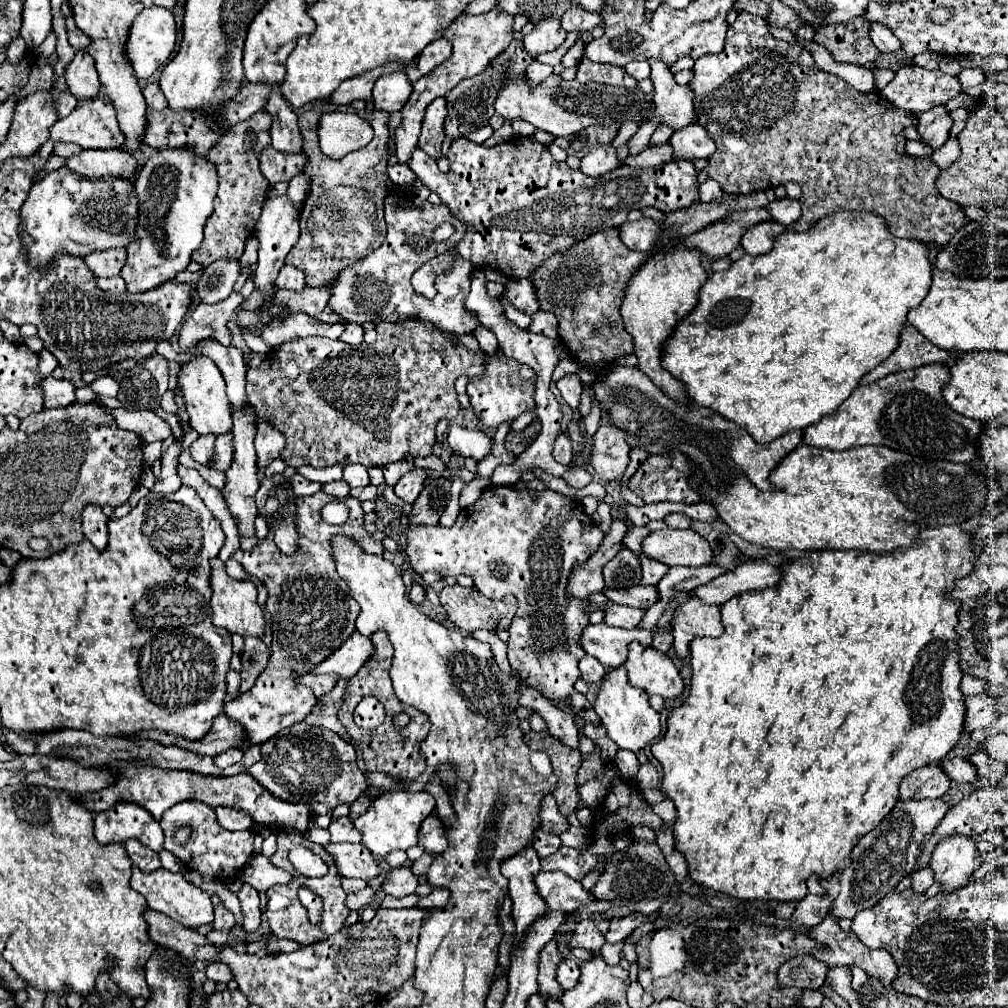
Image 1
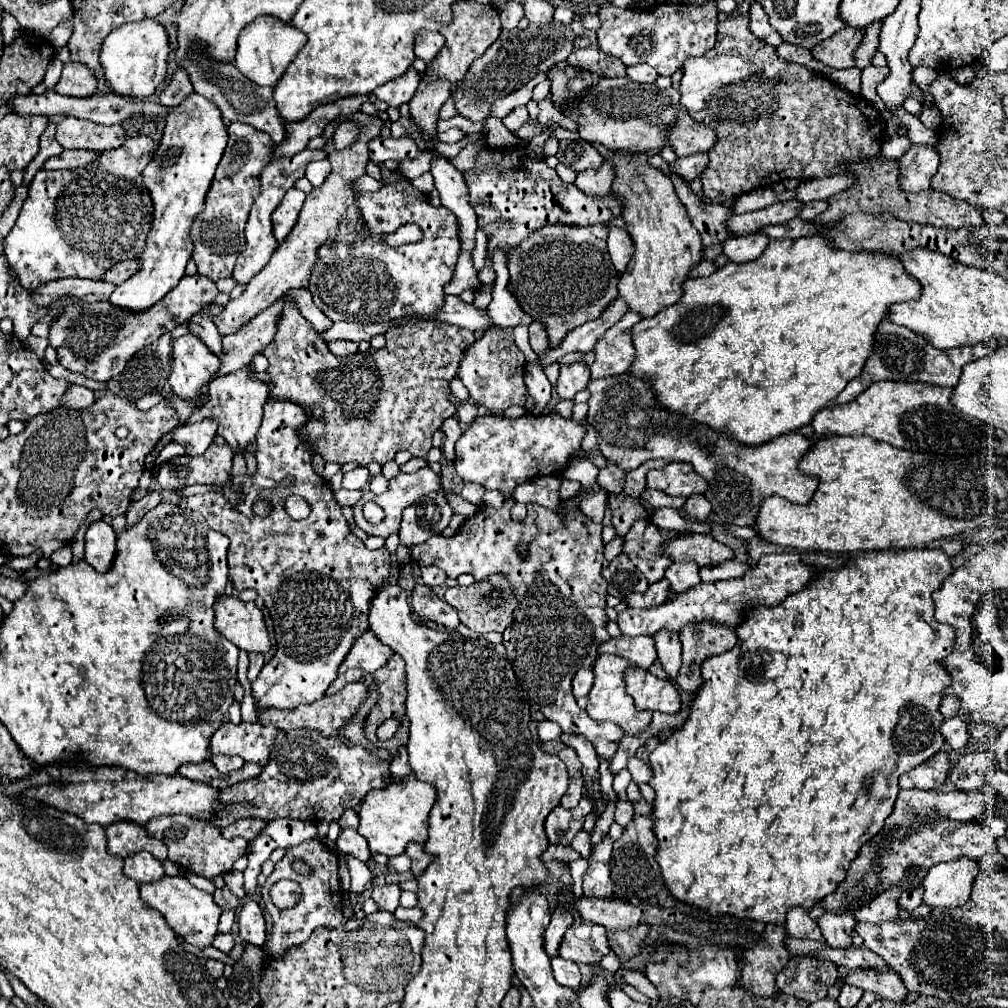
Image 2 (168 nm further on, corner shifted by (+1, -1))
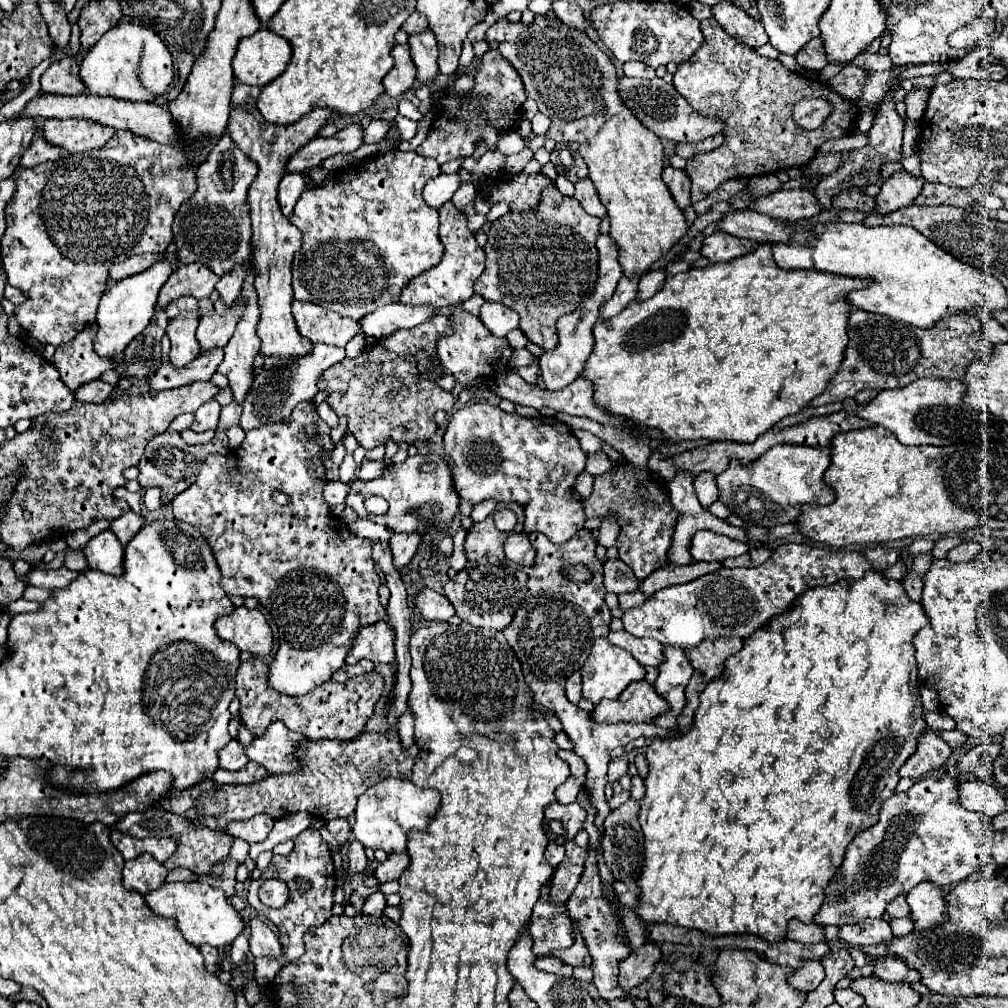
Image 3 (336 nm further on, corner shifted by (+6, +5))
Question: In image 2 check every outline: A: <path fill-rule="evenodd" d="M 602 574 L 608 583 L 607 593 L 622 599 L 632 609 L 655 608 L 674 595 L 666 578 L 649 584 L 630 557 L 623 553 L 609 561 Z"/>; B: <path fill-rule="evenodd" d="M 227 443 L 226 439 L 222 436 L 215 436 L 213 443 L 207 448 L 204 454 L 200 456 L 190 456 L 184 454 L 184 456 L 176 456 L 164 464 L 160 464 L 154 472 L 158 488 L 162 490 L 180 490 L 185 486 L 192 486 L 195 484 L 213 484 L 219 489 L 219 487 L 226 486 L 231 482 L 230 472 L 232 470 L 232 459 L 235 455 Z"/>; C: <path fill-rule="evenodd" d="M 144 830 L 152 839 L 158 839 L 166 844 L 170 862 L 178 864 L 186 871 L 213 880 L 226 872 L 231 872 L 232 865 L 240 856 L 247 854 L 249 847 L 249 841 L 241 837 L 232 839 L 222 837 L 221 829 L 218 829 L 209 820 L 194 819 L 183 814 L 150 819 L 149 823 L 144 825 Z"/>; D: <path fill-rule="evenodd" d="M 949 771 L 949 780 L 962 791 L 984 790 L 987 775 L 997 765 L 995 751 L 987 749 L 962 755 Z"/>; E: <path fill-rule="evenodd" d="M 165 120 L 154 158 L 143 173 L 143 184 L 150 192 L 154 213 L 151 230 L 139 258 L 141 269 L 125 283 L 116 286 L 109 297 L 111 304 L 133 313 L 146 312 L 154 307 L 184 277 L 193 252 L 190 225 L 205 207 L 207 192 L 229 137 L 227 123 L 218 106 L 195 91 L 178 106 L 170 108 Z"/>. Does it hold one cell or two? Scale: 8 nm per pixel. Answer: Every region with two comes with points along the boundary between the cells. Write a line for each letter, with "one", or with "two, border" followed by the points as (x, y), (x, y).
A: two, border (649, 584), (644, 591), (629, 593), (622, 599)
B: one
C: one
D: one
E: one

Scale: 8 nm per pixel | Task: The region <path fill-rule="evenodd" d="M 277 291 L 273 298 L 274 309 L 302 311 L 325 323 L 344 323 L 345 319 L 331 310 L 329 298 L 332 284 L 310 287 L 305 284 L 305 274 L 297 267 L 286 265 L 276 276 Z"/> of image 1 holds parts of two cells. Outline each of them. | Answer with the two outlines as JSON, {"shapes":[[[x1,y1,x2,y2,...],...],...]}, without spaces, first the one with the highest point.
{"shapes":[[[286,265,279,270,276,276,276,286,278,289,291,289,302,291,305,286,305,274,297,267]],[[332,284,322,287,305,285,302,291,277,289,273,298,274,309,302,311,303,314,311,315,311,318,319,319,325,323,344,323,345,319,332,311,329,306,331,288]]]}

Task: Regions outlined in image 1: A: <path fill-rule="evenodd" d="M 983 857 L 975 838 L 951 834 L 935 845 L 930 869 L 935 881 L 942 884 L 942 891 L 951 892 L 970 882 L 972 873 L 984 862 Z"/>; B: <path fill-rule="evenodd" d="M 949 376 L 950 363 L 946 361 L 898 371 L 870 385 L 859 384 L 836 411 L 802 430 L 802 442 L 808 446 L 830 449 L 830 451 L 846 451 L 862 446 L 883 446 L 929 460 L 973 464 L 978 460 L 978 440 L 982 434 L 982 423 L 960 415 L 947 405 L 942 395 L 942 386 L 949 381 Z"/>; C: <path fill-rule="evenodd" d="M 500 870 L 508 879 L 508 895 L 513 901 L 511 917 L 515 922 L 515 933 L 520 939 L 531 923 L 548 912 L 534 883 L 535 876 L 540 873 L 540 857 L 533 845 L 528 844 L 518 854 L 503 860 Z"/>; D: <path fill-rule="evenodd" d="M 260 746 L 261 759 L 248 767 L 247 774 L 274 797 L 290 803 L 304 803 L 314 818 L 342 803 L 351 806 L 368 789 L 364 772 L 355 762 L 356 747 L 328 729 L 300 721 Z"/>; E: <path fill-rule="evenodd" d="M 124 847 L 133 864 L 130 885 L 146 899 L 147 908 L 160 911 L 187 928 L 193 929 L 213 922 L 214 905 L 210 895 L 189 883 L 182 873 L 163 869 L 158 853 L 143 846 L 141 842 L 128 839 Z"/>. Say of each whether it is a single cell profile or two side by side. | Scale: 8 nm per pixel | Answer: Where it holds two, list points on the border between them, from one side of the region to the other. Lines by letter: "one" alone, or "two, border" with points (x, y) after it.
A: one
B: one
C: one
D: one
E: two, border (133, 865), (136, 865), (145, 872), (151, 872), (155, 868), (161, 867)

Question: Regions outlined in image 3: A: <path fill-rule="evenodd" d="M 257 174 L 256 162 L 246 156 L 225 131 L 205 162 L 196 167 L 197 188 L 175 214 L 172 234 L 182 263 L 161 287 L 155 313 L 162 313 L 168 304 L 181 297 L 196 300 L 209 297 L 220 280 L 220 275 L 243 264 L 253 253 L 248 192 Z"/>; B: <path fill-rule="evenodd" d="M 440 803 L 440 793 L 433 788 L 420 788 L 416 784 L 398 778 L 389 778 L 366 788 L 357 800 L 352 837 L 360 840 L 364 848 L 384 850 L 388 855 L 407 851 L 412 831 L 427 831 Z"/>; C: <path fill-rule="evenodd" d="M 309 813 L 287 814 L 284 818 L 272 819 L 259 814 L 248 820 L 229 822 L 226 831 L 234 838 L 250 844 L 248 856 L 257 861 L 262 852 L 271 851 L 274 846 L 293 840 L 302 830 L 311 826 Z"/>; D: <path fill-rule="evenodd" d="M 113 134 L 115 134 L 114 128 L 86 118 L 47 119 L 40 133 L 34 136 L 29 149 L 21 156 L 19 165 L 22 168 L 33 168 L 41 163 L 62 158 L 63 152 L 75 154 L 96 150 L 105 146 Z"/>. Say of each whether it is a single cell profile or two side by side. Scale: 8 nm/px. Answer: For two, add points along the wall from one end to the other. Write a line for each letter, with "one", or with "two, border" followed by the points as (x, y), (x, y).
A: two, border (182, 263), (200, 261), (219, 275)
B: one
C: two, border (274, 819), (272, 827), (266, 836), (261, 841), (250, 844)
D: two, border (39, 133), (51, 143), (63, 151)

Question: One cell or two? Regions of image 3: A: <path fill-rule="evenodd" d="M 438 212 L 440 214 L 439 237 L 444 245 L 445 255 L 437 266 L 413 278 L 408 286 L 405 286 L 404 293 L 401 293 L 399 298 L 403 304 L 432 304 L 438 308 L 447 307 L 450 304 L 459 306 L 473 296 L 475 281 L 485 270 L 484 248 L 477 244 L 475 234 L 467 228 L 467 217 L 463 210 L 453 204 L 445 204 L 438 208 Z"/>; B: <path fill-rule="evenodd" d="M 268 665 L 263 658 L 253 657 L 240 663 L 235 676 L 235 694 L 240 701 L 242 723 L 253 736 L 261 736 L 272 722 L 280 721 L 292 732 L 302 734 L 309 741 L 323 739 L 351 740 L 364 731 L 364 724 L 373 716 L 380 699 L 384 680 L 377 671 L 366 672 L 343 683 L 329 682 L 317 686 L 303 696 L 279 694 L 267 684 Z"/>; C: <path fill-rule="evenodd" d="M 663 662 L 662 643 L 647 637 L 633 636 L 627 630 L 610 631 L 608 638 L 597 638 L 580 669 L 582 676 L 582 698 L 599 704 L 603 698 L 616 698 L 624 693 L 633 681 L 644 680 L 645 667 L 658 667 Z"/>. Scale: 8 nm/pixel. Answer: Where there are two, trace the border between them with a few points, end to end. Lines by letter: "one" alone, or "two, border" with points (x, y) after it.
A: one
B: one
C: two, border (608, 638), (614, 645), (628, 651), (644, 667)

